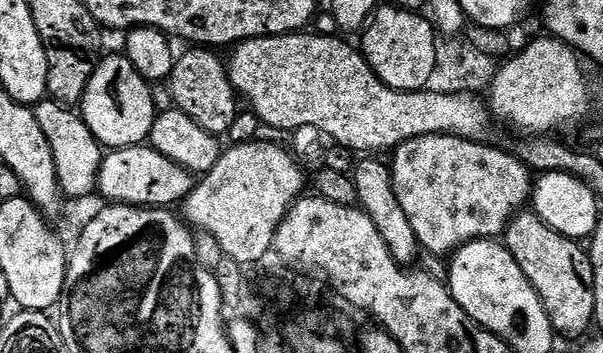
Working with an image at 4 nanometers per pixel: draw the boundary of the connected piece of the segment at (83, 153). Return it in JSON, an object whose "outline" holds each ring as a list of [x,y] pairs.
{"outline":[[[43,99],[38,102],[34,114],[40,123],[40,131],[44,131],[44,139],[48,139],[48,147],[52,147],[52,159],[56,159],[56,175],[63,194],[67,198],[93,194],[98,187],[104,146],[94,138],[81,112],[60,101]]]}

